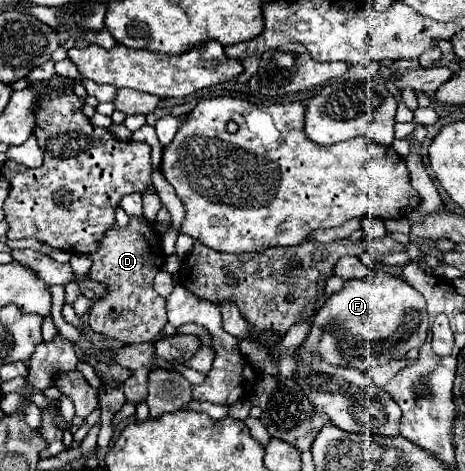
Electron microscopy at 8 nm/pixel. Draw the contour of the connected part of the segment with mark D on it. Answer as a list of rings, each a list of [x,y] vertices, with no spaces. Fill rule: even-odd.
[[[144,215],[130,217],[128,227],[114,225],[104,233],[98,249],[86,257],[92,259],[88,271],[90,281],[98,281],[106,287],[106,293],[96,299],[90,309],[88,325],[92,331],[116,339],[120,345],[144,343],[146,337],[156,337],[166,321],[166,299],[160,297],[152,283],[156,273],[164,267],[164,251],[160,247],[160,235]]]

